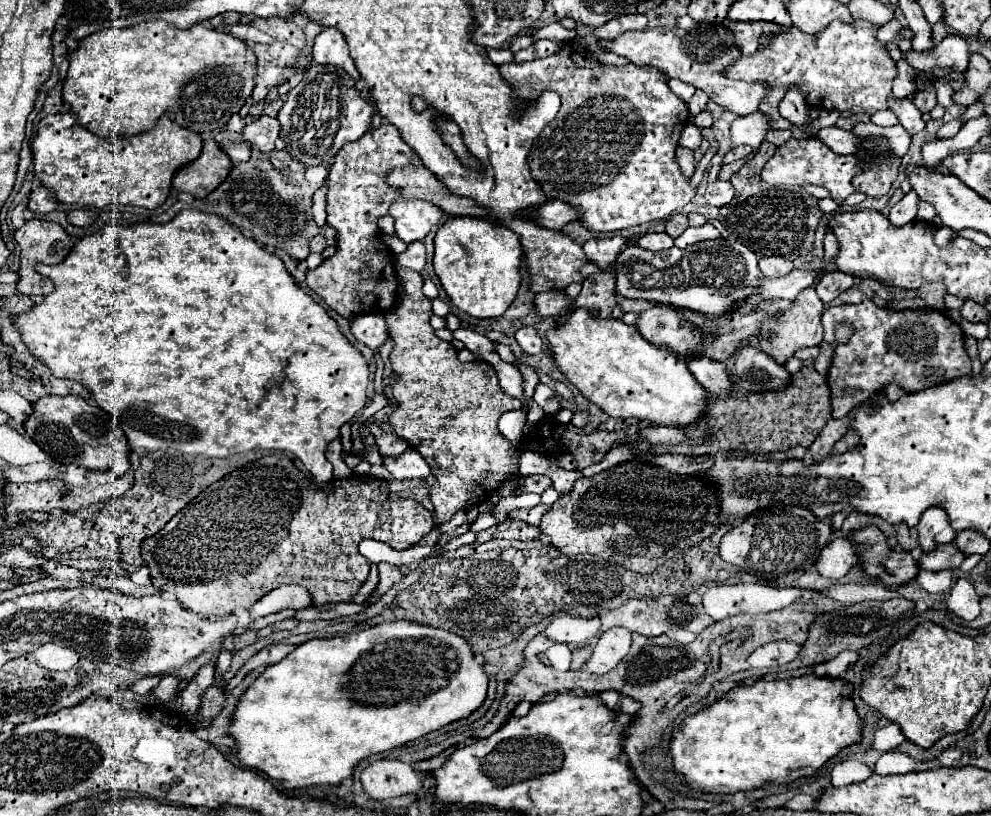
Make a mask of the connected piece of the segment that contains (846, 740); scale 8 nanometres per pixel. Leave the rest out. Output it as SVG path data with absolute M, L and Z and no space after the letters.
M803 674L803 676L789 676L789 678L775 678L775 680L757 680L751 686L745 684L737 684L735 688L731 688L723 698L719 698L717 702L713 702L711 706L701 708L699 712L687 716L679 728L673 730L673 736L669 740L669 758L671 764L675 768L675 774L693 790L699 792L715 792L715 794L735 794L739 790L753 790L759 788L765 782L779 782L779 784L787 784L799 776L811 776L815 774L831 756L835 756L841 748L855 744L861 740L861 720L855 712L855 704L849 698L851 692L851 684L839 678L819 678L815 674Z

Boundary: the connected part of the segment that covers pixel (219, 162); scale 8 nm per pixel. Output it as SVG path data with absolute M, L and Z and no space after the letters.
M207 140L199 158L185 164L173 178L173 190L193 194L195 198L205 198L215 190L229 174L231 160L217 146L215 140Z

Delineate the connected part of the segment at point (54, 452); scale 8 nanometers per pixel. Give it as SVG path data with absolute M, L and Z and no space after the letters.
M45 396L33 404L35 412L25 422L31 440L59 464L75 464L87 470L111 470L123 476L129 462L129 444L121 428L107 420L105 410L87 404L79 396Z

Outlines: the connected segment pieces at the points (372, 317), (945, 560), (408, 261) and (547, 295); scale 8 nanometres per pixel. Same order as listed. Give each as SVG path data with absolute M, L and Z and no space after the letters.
M367 314L351 320L351 332L371 350L379 350L389 340L387 322L381 314Z
M951 542L951 544L939 544L935 550L931 552L923 552L919 558L919 568L923 570L953 570L959 568L959 564L965 560L963 552L959 552L959 548Z
M423 242L409 244L409 248L397 256L395 264L399 268L411 268L411 270L421 272L425 268L425 246L423 246Z
M539 292L533 302L533 314L543 316L559 316L565 310L573 308L573 300L565 296L565 292Z

